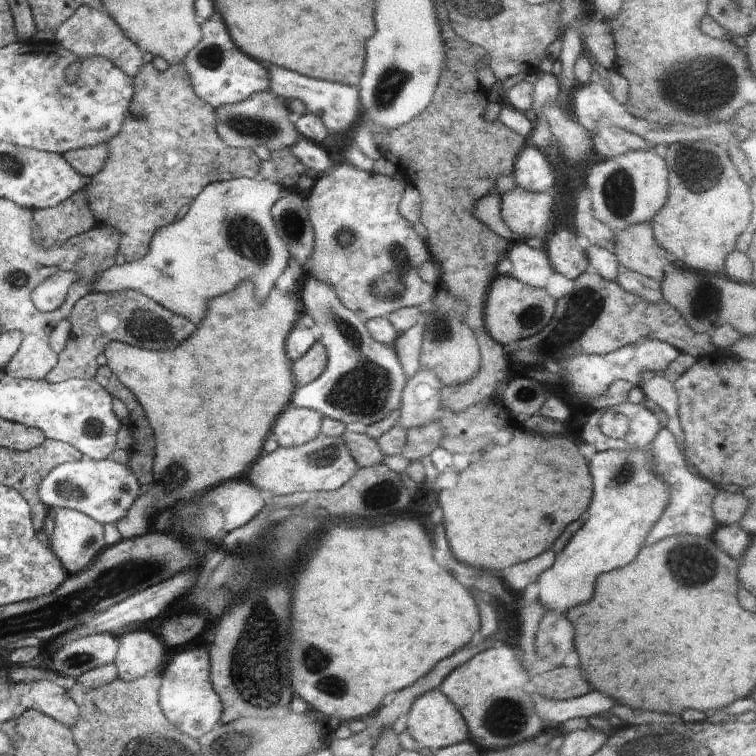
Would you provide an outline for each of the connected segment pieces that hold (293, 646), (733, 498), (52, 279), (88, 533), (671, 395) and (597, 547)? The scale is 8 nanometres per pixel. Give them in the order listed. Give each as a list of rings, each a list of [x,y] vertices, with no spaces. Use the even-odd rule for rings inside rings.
[[[408,518],[374,528],[332,526],[298,572],[290,610],[290,682],[296,694],[322,714],[344,718],[344,723],[367,719],[388,692],[414,684],[454,648],[468,644],[480,628],[478,608],[468,588],[434,562],[432,542],[418,530],[422,528]]]
[[[717,489],[712,510],[718,525],[738,523],[748,508],[749,500],[744,493]]]
[[[74,271],[54,273],[30,293],[31,301],[42,312],[53,311],[64,302],[70,285],[78,280],[79,274]]]
[[[57,509],[52,550],[68,574],[84,570],[106,547],[103,524],[72,509]]]
[[[649,374],[640,384],[640,388],[645,394],[645,398],[656,401],[658,406],[667,412],[667,423],[664,428],[670,430],[677,440],[678,448],[683,451],[685,444],[683,443],[682,427],[678,418],[679,400],[675,381],[668,380],[663,376],[654,376]]]
[[[648,447],[646,449],[626,449],[625,451],[608,449],[596,452],[590,462],[592,462],[590,474],[592,474],[593,480],[593,497],[589,504],[590,510],[588,510],[590,516],[584,519],[578,532],[575,532],[574,536],[570,538],[570,542],[560,553],[560,558],[555,559],[553,566],[537,578],[538,600],[546,610],[554,608],[554,610],[566,612],[568,608],[590,600],[598,574],[626,566],[628,562],[632,562],[636,558],[638,550],[642,548],[642,542],[646,540],[646,534],[658,522],[671,499],[671,486],[655,473],[655,460]]]

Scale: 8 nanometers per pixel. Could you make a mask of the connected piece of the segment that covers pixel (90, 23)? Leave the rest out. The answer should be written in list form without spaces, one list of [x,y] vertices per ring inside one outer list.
[[[82,5],[57,28],[55,40],[63,49],[73,52],[78,60],[92,55],[102,55],[118,65],[128,76],[135,77],[146,64],[143,58],[144,52],[136,44],[126,40],[126,36],[120,30],[121,28],[108,14]]]

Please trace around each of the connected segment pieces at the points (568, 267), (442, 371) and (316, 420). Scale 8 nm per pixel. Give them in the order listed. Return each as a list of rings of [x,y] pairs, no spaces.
[[[566,228],[553,232],[544,250],[553,269],[568,279],[574,280],[588,268],[585,243]]]
[[[437,289],[427,306],[432,306],[432,314],[428,316],[426,326],[432,330],[424,332],[424,344],[432,344],[433,349],[432,352],[422,352],[422,364],[430,364],[430,368],[438,372],[443,386],[462,384],[462,381],[470,380],[470,376],[474,376],[474,372],[481,367],[482,353],[474,333],[462,320],[464,304],[454,300],[447,290]]]
[[[288,406],[272,430],[280,447],[292,448],[314,440],[321,433],[323,416],[312,409]]]

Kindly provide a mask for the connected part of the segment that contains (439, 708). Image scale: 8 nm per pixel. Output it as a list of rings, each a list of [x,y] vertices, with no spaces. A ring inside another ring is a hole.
[[[432,690],[422,694],[407,715],[406,730],[408,734],[416,740],[421,748],[429,748],[433,752],[439,748],[444,748],[456,743],[469,740],[469,728],[460,711],[454,703],[440,692]]]

